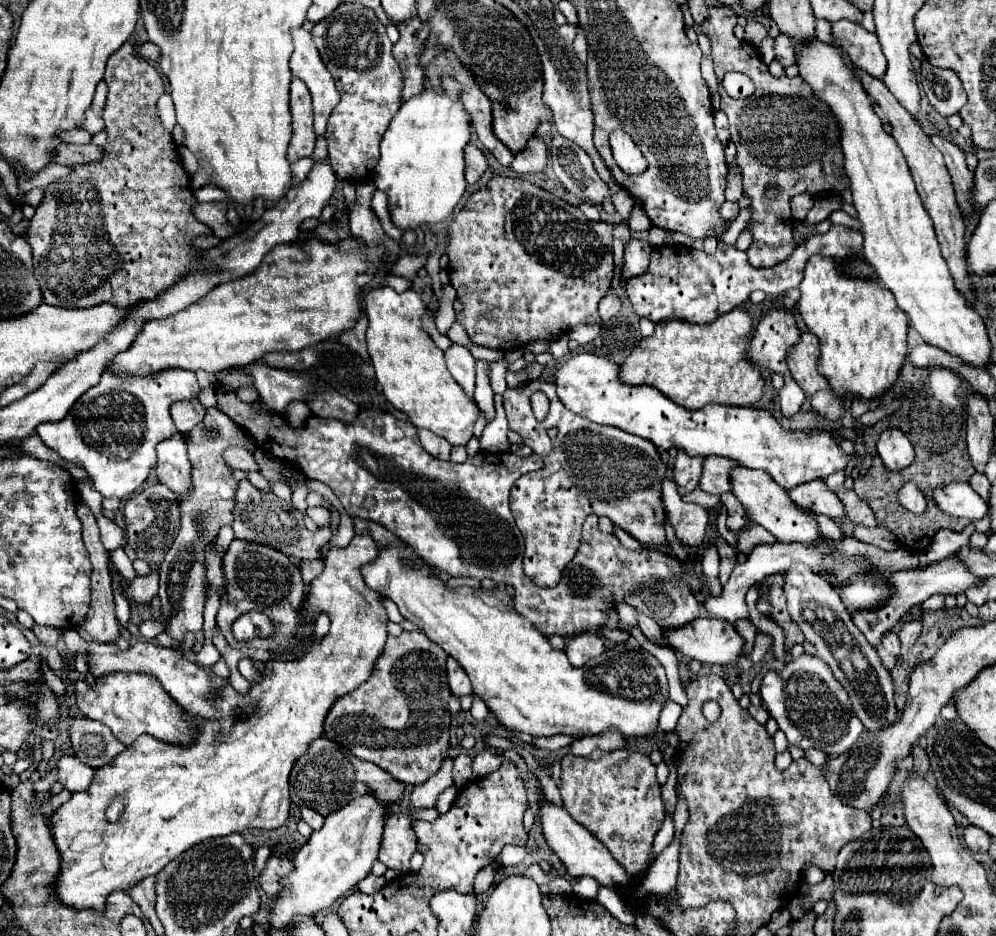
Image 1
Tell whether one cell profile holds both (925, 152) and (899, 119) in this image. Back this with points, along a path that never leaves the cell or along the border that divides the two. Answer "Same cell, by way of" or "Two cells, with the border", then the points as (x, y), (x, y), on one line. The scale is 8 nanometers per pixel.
Same cell, by way of (905, 140)

